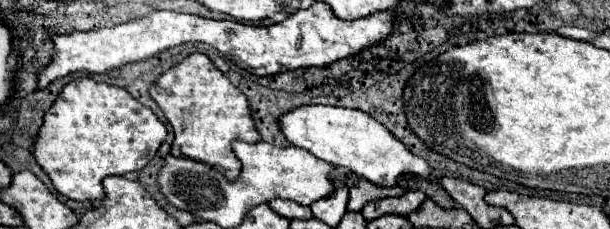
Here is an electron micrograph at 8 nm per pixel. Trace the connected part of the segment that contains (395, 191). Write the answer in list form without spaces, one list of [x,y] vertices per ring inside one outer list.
[[[354,172],[346,174],[346,186],[350,190],[350,202],[348,202],[348,210],[352,212],[360,212],[364,208],[364,204],[372,202],[372,200],[380,200],[380,198],[392,198],[392,196],[402,196],[406,190],[402,186],[378,186],[372,184],[368,180],[364,180],[362,176],[356,176]]]

